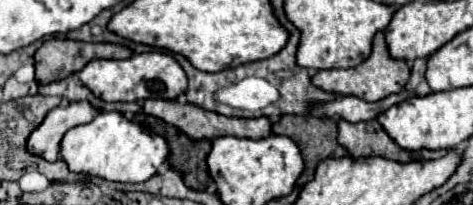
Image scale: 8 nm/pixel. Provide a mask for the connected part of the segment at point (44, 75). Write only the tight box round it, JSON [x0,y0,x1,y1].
[36,38,134,82]

